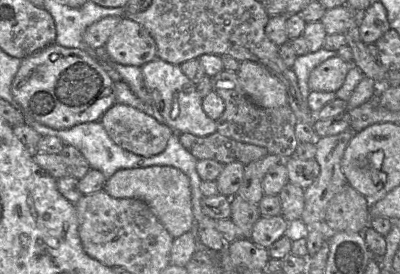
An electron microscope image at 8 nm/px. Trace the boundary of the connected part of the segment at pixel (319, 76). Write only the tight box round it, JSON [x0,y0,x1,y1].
[308,56,353,92]

